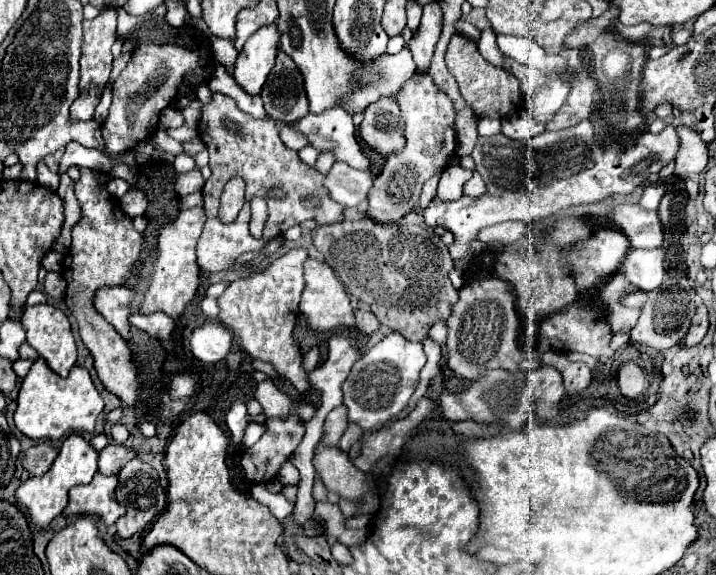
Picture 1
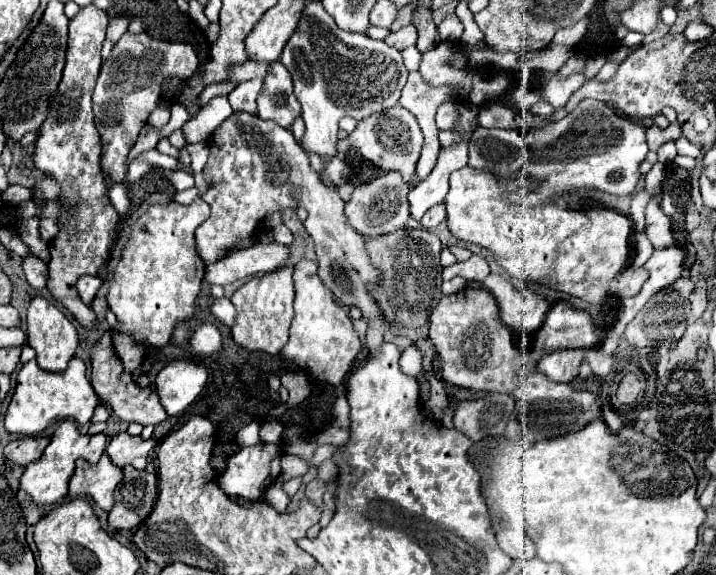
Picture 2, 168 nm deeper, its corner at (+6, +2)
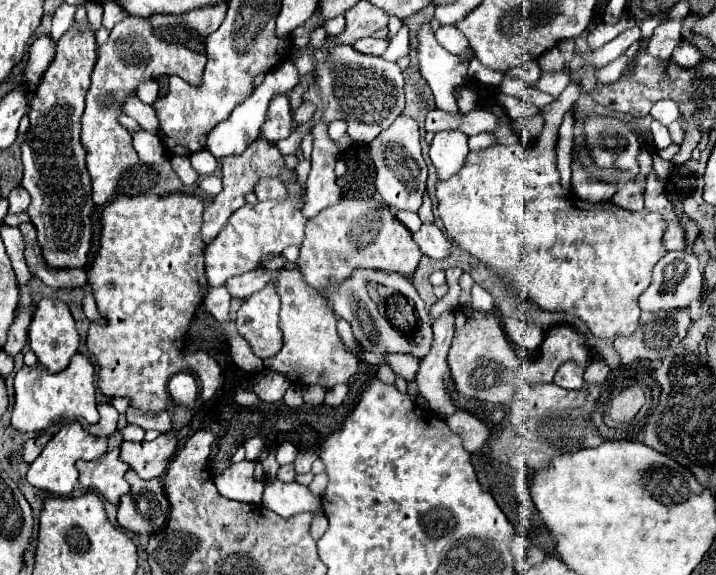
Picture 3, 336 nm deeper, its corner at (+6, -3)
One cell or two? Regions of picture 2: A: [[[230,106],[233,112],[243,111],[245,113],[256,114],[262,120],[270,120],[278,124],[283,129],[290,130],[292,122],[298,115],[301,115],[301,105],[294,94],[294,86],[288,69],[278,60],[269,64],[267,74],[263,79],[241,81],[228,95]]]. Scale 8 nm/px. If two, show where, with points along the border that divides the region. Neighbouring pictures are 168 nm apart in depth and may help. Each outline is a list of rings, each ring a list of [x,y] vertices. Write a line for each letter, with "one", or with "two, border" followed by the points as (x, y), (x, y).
A: two, border (263, 79), (260, 92), (256, 97), (256, 113)

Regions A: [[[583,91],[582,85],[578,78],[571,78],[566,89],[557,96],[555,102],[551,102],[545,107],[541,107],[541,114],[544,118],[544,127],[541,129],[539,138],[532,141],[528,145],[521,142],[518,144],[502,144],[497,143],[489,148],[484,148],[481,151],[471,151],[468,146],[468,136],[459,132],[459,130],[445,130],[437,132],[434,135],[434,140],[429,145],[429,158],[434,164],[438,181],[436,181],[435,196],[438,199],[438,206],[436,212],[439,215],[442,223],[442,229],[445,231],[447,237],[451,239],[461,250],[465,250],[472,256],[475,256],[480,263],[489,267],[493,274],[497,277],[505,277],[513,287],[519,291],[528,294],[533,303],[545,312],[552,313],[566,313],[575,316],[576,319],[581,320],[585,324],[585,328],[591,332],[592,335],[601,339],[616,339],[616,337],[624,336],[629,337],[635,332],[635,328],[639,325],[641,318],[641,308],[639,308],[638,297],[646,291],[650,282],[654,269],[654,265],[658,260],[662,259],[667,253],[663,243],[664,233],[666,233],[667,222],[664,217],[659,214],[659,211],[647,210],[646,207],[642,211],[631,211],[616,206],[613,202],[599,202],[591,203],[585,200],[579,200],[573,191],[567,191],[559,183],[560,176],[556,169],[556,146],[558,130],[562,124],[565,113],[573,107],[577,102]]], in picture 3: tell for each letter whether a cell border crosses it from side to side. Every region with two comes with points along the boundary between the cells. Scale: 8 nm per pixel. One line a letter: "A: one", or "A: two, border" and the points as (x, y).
A: two, border (471, 151), (465, 156), (462, 165), (457, 171), (446, 179), (438, 178)

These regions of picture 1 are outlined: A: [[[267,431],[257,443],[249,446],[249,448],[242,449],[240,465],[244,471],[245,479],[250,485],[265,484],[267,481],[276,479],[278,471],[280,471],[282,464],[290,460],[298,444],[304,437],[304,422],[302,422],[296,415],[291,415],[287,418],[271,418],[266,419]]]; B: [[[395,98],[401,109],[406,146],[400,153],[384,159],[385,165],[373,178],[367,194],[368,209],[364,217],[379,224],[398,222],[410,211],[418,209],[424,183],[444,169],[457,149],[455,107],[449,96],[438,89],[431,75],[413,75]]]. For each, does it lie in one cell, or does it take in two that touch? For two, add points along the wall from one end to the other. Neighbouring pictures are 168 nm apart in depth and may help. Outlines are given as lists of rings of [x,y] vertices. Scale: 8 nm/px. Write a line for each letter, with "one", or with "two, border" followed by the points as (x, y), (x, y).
A: one
B: one

